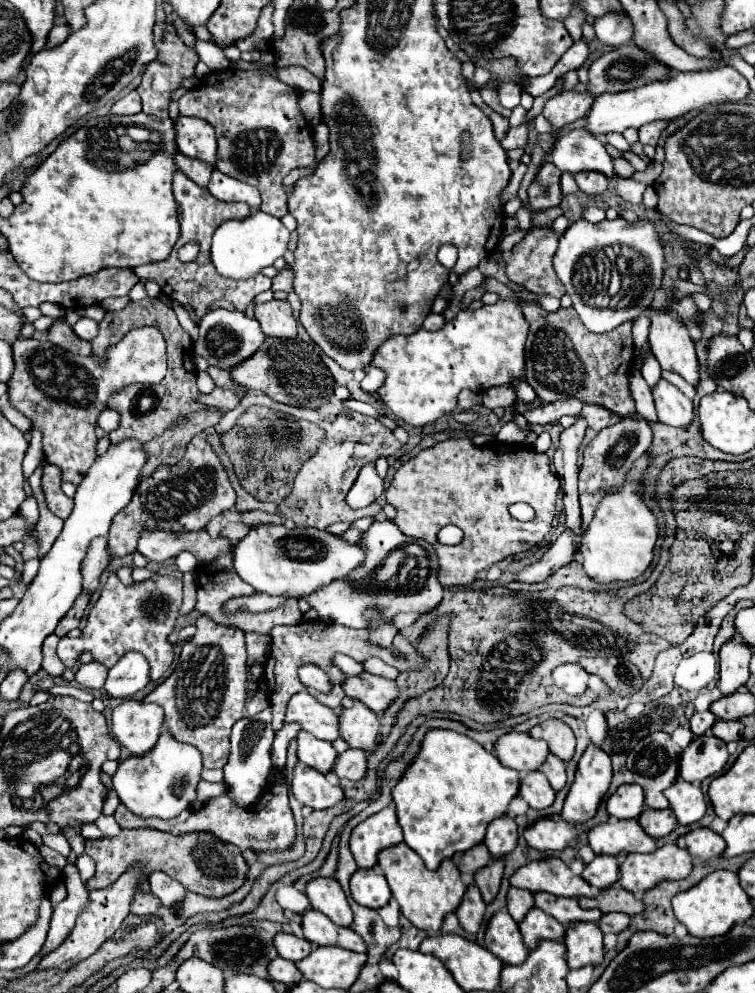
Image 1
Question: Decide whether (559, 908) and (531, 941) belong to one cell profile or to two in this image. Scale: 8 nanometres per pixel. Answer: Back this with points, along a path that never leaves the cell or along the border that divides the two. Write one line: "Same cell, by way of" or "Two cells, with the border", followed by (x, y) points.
Two cells, with the border (534, 907), (538, 907), (547, 915), (551, 915), (552, 918), (559, 921), (559, 923), (564, 923), (567, 926)

